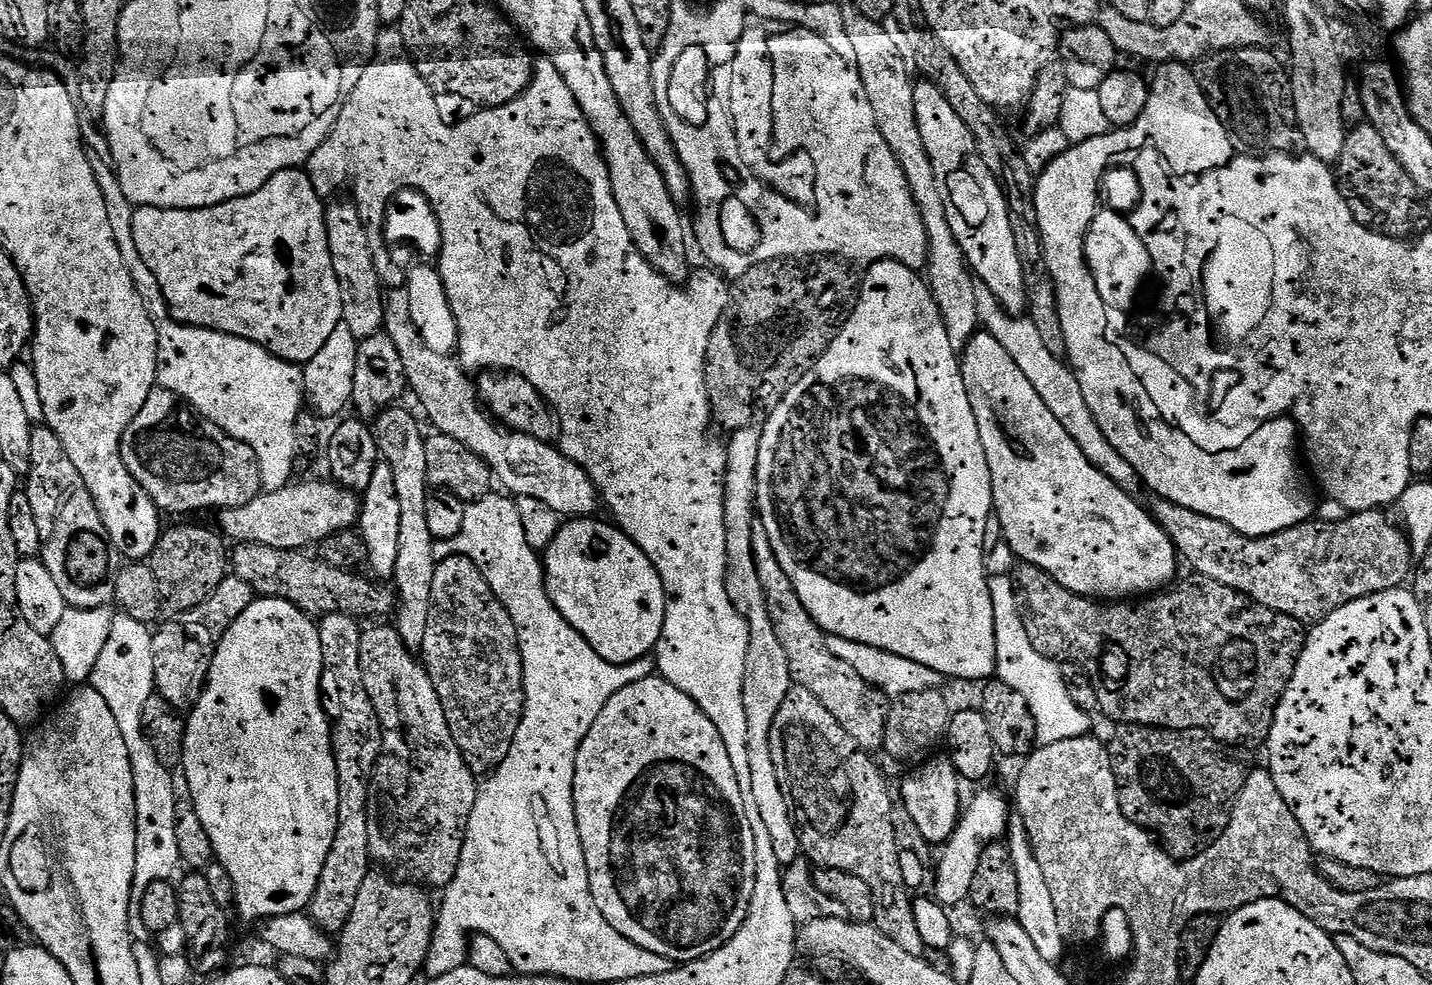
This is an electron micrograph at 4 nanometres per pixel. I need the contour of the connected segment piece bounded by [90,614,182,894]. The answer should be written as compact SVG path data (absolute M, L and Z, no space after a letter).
M117 614L114 630L94 674L90 687L98 690L106 698L106 706L114 710L122 738L126 738L128 753L131 754L132 773L135 780L136 796L136 887L143 894L154 881L171 881L172 875L182 868L181 851L178 850L177 806L180 794L176 792L173 771L165 766L149 740L144 723L146 702L156 692L156 642L154 632L141 620L130 618L127 614Z

